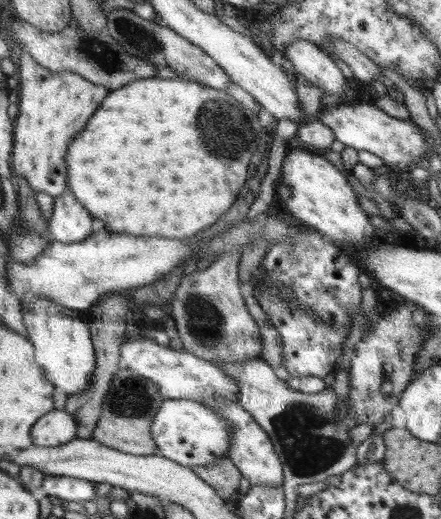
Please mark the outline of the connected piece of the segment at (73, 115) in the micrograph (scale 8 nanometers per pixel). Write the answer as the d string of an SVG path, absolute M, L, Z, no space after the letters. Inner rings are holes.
M24 49L15 55L15 62L20 84L20 114L13 124L11 168L15 176L28 182L35 195L46 192L56 199L69 190L66 182L66 158L70 142L85 130L86 124L109 94L109 90L70 70L45 71Z

